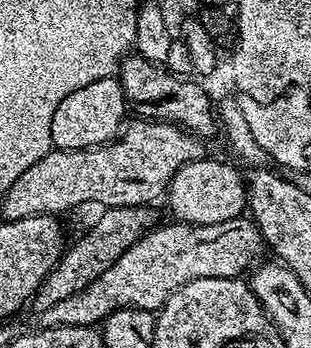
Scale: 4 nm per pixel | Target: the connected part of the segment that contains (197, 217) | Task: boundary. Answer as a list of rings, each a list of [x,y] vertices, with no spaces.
[[[205,157],[182,165],[168,183],[166,200],[175,218],[181,223],[218,225],[222,221],[241,218],[245,214],[248,198],[241,168],[231,167],[220,159]]]

